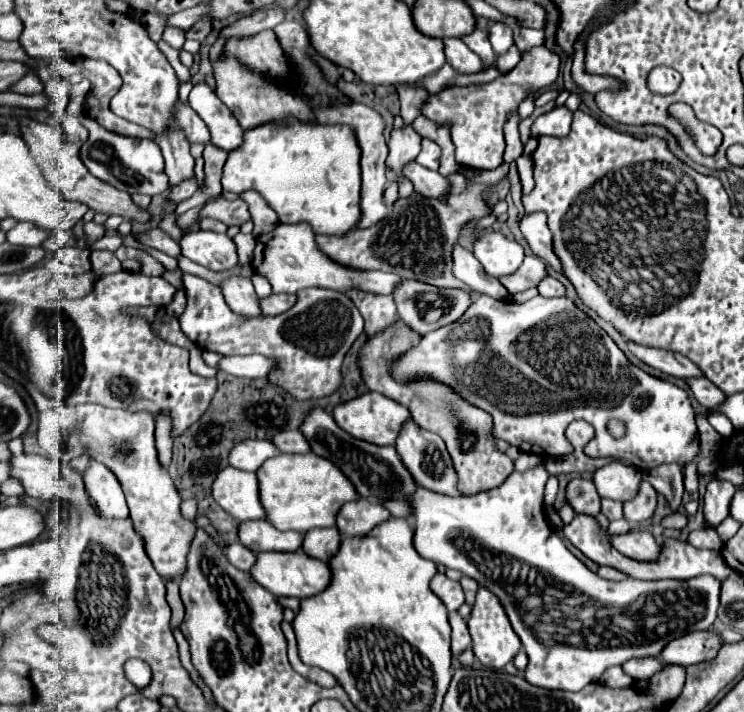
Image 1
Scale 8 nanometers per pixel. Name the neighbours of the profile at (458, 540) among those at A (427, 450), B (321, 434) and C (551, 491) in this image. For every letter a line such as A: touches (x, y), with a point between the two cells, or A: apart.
A: touches (438, 492)
B: touches (413, 493)
C: touches (544, 490)

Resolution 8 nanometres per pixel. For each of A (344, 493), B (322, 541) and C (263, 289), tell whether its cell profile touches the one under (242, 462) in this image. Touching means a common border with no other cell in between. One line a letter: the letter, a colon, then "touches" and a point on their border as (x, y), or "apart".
A: touches (268, 458)
B: apart
C: apart

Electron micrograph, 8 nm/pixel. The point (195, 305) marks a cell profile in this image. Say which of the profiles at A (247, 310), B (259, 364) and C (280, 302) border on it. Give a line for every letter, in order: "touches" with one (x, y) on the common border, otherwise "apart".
A: touches (235, 312)
B: touches (259, 354)
C: touches (282, 312)

